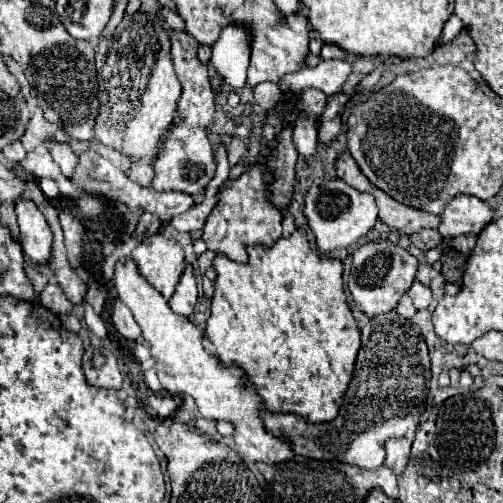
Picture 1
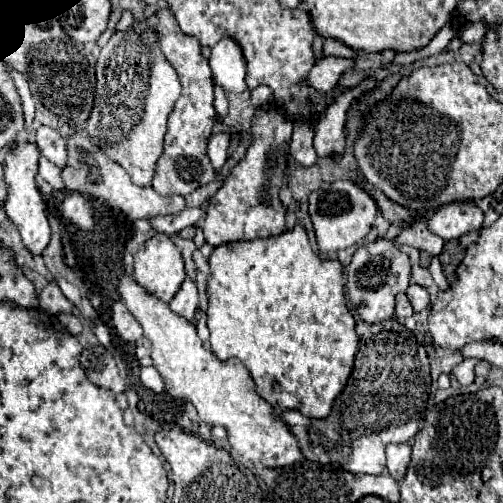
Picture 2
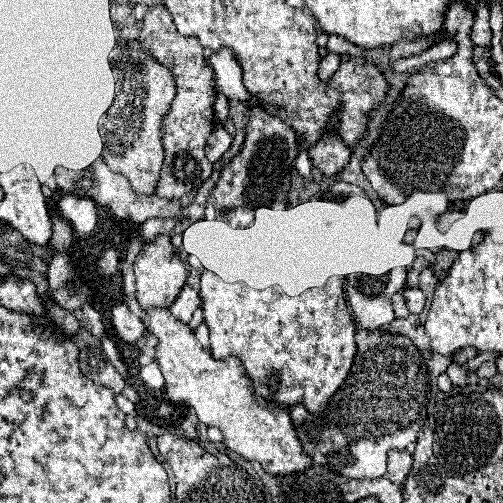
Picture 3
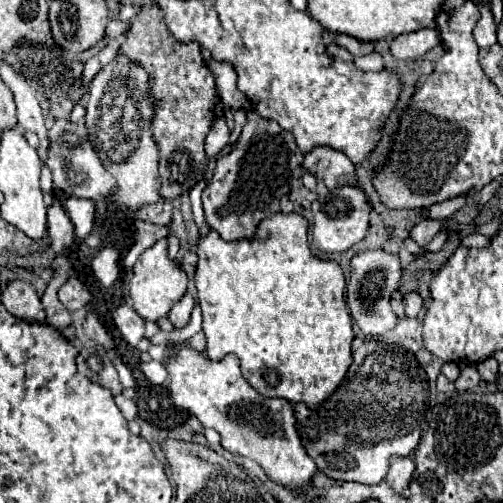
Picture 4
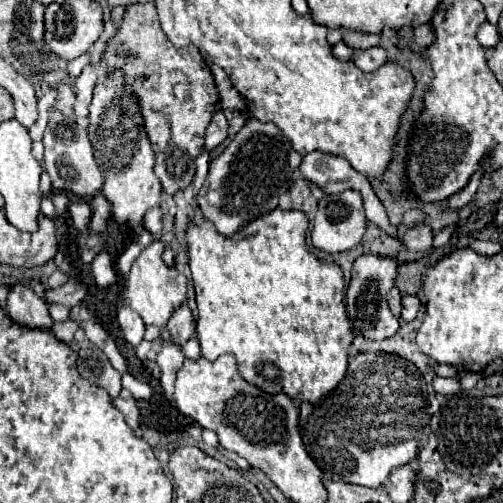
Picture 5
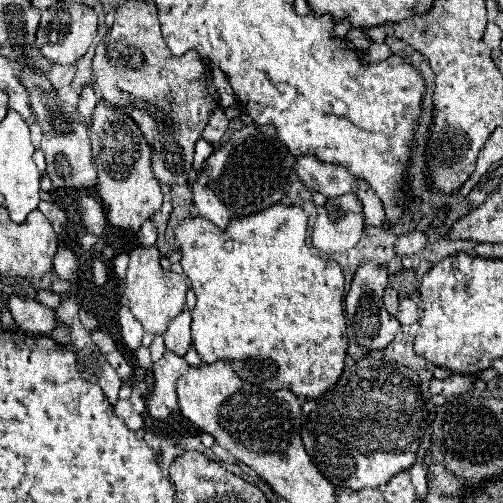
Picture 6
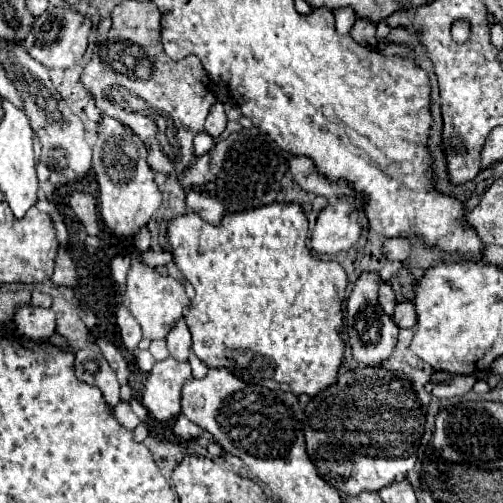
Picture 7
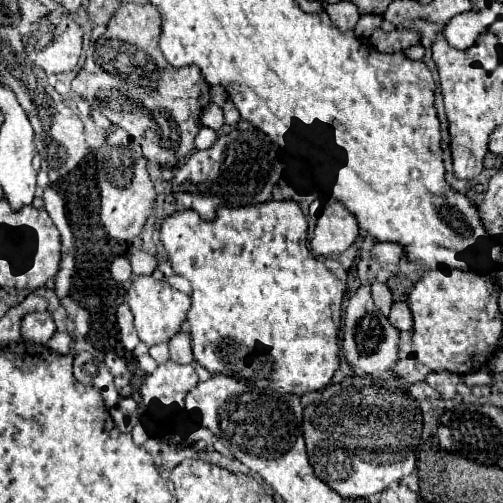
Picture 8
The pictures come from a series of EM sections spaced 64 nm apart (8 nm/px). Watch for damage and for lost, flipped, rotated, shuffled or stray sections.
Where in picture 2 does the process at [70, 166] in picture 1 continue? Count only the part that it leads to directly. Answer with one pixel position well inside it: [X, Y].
[51, 144]

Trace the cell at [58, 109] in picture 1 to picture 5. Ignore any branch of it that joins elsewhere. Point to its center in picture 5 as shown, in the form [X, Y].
[12, 25]

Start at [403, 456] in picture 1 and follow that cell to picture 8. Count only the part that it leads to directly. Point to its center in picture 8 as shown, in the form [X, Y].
[398, 499]

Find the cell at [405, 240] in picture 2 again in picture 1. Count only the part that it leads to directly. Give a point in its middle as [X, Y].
[426, 239]

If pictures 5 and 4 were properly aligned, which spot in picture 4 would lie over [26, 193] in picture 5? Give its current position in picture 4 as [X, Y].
[26, 193]

